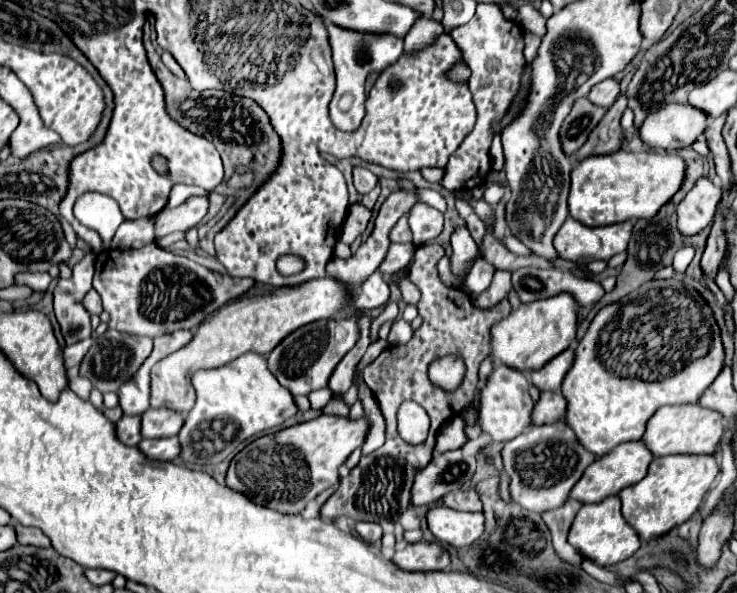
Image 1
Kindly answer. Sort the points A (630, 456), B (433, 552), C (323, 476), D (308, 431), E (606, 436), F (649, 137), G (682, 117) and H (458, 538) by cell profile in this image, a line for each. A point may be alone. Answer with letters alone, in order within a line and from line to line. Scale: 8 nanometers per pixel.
A
B
C D
E
F G
H

